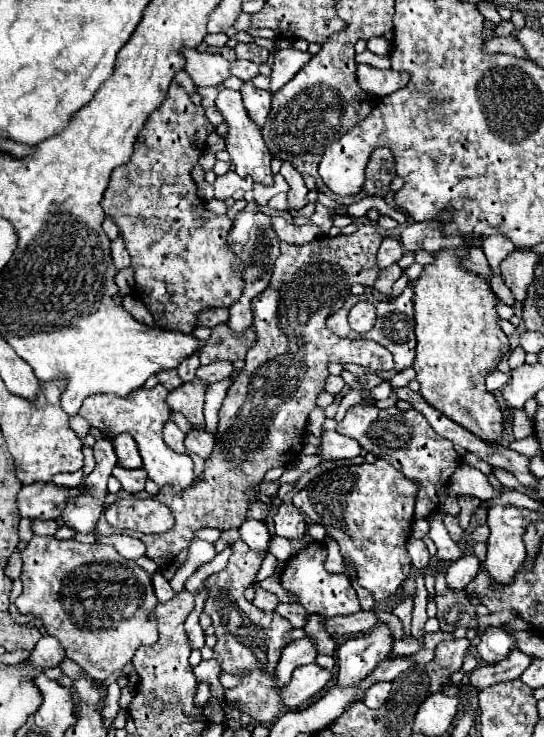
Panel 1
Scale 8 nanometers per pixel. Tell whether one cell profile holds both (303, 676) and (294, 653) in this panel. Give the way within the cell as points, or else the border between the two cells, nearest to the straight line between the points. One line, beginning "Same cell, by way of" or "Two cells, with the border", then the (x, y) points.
Two cells, with the border (279, 691), (283, 689), (283, 686), (286, 686), (291, 681), (295, 668), (298, 668), (299, 666), (304, 666), (305, 664), (315, 663)

